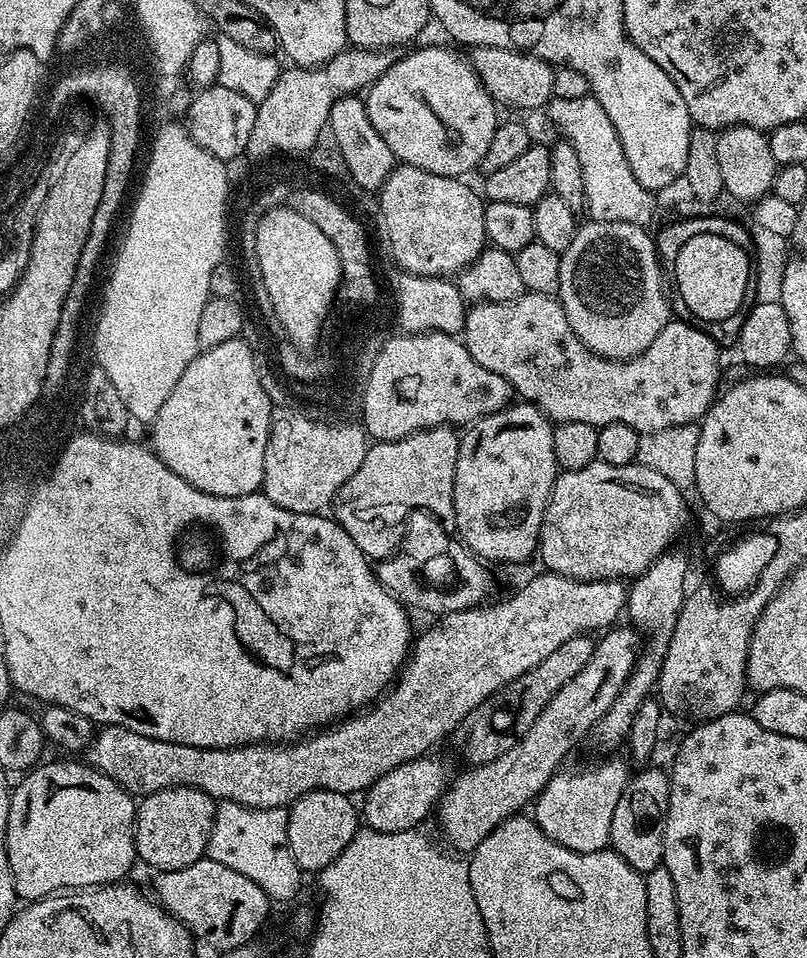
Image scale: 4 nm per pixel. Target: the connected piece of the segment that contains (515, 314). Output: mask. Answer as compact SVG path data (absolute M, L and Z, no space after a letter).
M525 292L510 302L469 307L464 318L462 339L478 366L494 374L502 374L521 401L535 404L556 424L586 422L599 426L626 422L626 426L634 426L634 430L643 434L666 430L666 426L695 424L703 420L718 396L716 387L720 384L721 349L695 323L675 318L669 319L658 338L654 338L642 354L628 360L608 360L597 352L591 352L580 341L578 334L574 334L559 299Z

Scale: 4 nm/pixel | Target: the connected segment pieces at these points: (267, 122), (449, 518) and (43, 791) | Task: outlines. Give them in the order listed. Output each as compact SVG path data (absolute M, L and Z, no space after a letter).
M348 46L317 68L285 67L274 82L270 94L259 101L247 155L276 156L279 152L301 154L324 123L329 104L338 102L344 96L363 93L379 76L386 74L397 58L397 53L392 50Z
M452 426L424 428L401 440L385 440L369 447L362 466L338 490L334 501L334 519L350 534L360 540L360 524L356 524L356 508L368 508L368 504L388 504L388 500L404 500L404 504L428 504L425 511L440 520L447 530L455 529L454 518L454 470L458 462L460 436Z
M44 764L31 769L20 785L11 789L10 814L6 842L8 861L16 895L21 901L42 900L61 890L87 890L101 884L115 884L137 863L137 801L99 770L81 764Z

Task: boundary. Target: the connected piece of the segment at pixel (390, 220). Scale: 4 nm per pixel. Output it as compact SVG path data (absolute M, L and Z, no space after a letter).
M409 164L392 169L380 187L380 224L388 229L391 243L387 251L396 259L397 269L419 276L451 277L461 272L486 246L484 205L481 193L463 179L439 176Z

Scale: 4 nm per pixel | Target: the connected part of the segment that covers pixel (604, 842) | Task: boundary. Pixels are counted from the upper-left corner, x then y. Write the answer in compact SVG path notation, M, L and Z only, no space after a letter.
M604 760L601 764L584 764L581 768L568 768L556 773L534 801L534 819L554 842L582 854L602 852L609 847L610 821L614 819L614 806L628 784L630 773L620 760Z

